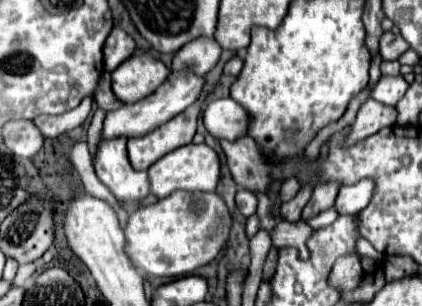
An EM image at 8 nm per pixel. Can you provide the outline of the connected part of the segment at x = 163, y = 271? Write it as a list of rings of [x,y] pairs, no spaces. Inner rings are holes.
[[[173,192],[151,206],[131,212],[125,228],[127,254],[149,276],[177,278],[209,264],[227,244],[231,214],[217,192]]]

